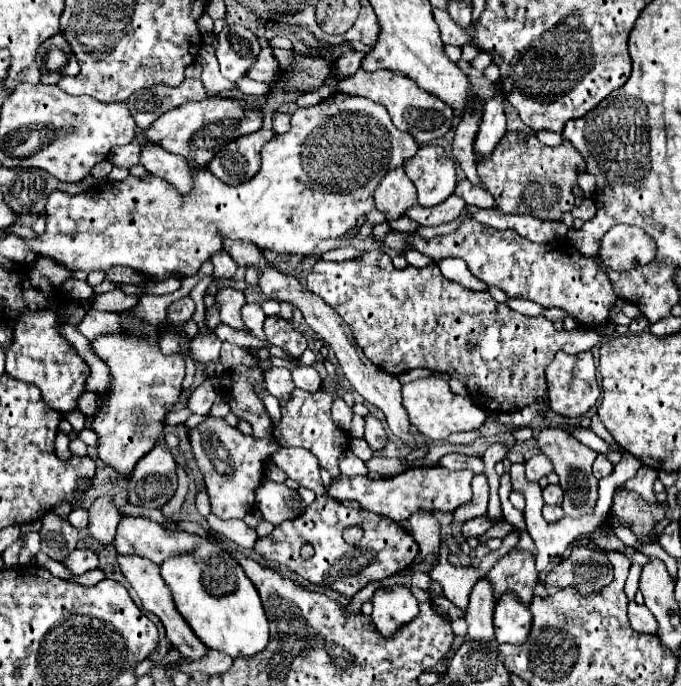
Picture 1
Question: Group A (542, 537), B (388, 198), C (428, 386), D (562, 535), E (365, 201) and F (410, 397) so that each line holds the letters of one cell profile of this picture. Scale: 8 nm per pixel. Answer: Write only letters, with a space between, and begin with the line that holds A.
A D
B
C F
E

